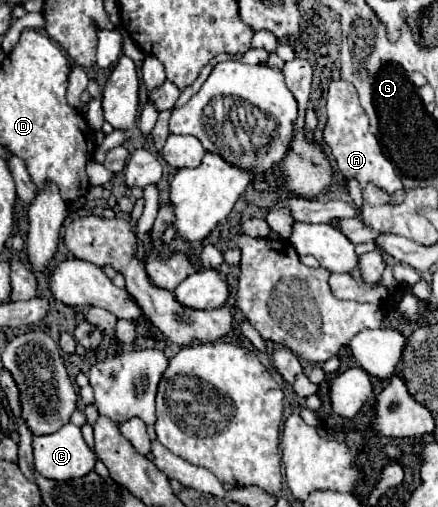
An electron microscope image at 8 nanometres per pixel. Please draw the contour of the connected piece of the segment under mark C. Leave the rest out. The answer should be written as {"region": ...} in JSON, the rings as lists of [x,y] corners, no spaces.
{"region":[[[72,423],[64,425],[60,431],[56,431],[52,435],[34,437],[32,449],[34,449],[36,471],[40,475],[44,475],[46,479],[54,479],[54,481],[68,481],[68,479],[84,477],[94,469],[94,463],[96,463],[96,453],[84,443],[80,429]]]}

